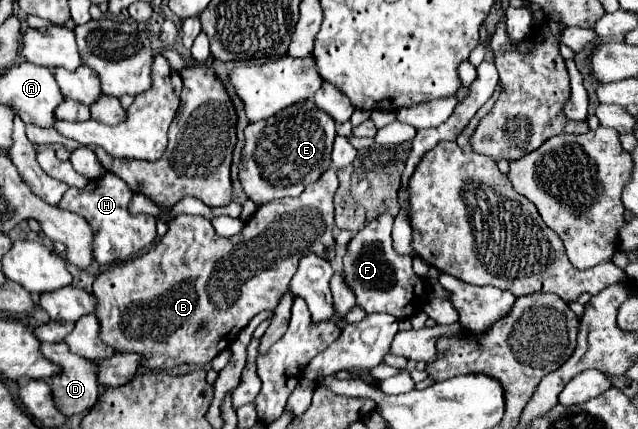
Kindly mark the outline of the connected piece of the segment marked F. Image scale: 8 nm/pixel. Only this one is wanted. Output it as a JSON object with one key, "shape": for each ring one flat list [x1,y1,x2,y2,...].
{"shape":[[382,213,374,221,366,223,362,231,358,231,344,255,344,269,342,277,344,283,354,291,356,305,362,307,368,315,370,313,390,313,398,319,406,319,406,305,414,305,422,301,424,295,424,281,420,281,420,289,416,281,420,279,412,271,412,255,400,255,392,247,392,223,394,217,390,213]]}

